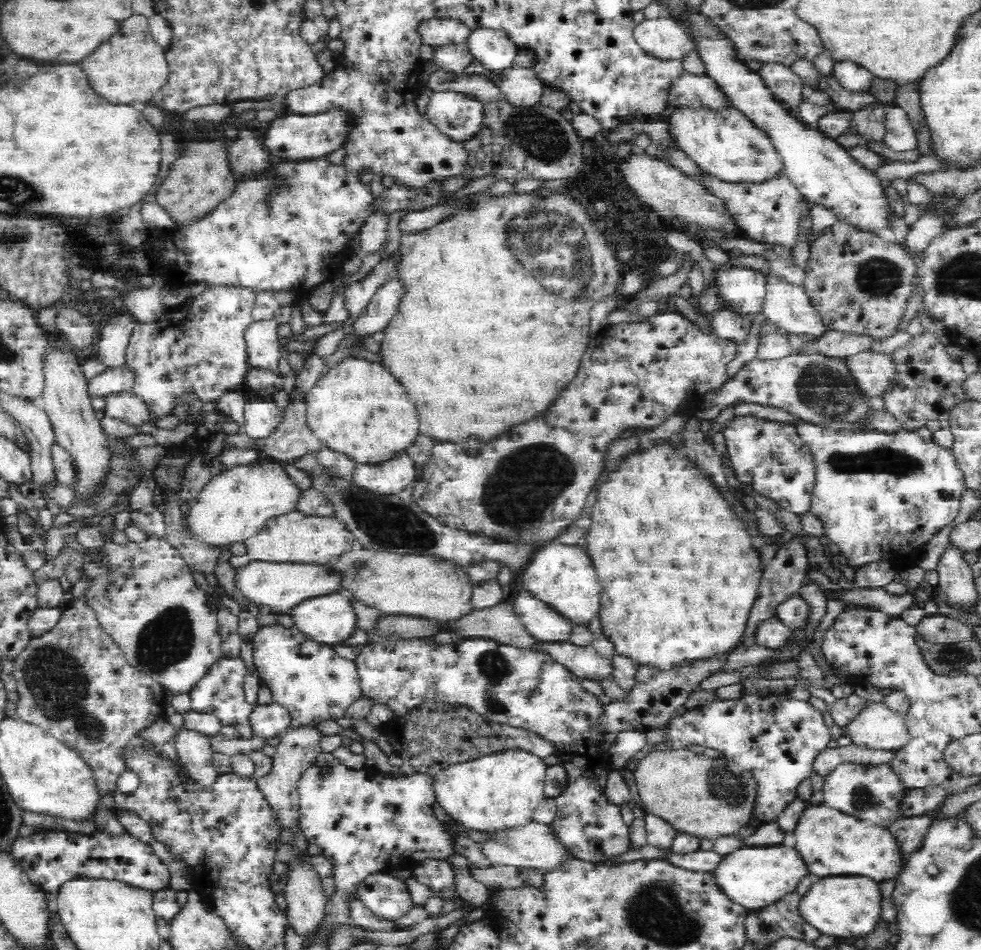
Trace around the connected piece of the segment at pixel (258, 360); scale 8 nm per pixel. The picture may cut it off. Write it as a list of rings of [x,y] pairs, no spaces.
[[[256,320],[246,329],[247,355],[249,366],[279,370],[278,360],[283,346],[278,337],[278,322],[276,320]]]

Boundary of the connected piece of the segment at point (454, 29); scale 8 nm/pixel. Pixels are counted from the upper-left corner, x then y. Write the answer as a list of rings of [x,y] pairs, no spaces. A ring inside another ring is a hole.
[[[430,19],[416,24],[416,33],[421,44],[442,46],[444,44],[466,43],[470,29],[454,19]]]

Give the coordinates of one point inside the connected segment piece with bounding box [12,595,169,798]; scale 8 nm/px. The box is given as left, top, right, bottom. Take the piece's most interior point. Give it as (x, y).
(74, 682)

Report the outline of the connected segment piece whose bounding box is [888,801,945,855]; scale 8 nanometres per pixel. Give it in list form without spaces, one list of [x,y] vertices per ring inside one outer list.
[[[941,801],[932,810],[928,810],[926,814],[903,819],[896,818],[888,824],[890,832],[895,833],[896,840],[899,841],[901,851],[904,854],[912,854],[918,848],[918,844],[926,836],[930,825],[936,819],[941,818],[944,809],[945,801]]]

